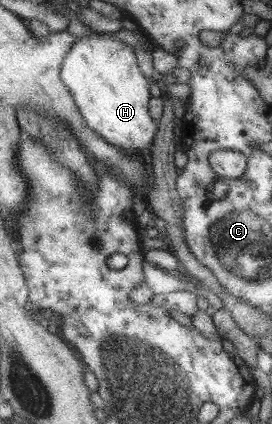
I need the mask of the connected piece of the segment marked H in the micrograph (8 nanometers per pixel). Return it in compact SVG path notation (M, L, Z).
M100 33L77 39L61 62L59 77L91 131L127 155L148 160L158 123L148 113L151 80L141 73L132 47Z

